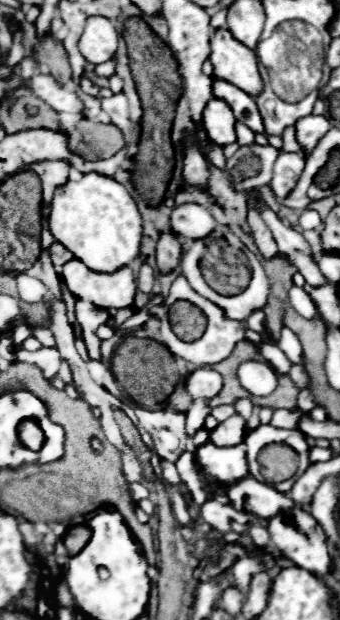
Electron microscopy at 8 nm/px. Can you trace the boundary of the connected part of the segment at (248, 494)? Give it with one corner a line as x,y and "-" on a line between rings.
245,477
243,481
235,483
227,493
235,509
243,509
263,519
273,519
277,513
295,507
295,503
285,493
273,489
267,483
259,483
253,477

